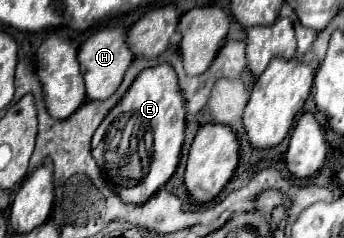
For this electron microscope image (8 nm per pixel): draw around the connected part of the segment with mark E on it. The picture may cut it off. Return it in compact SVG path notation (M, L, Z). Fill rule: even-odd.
M162 63L158 67L144 69L132 83L130 91L122 97L122 101L100 123L92 139L92 155L100 165L106 185L122 201L130 205L142 205L152 197L152 193L158 193L166 185L166 181L174 175L184 145L184 127L186 127L184 115L186 115L186 107L184 107L182 91L178 87L178 77L170 65Z

